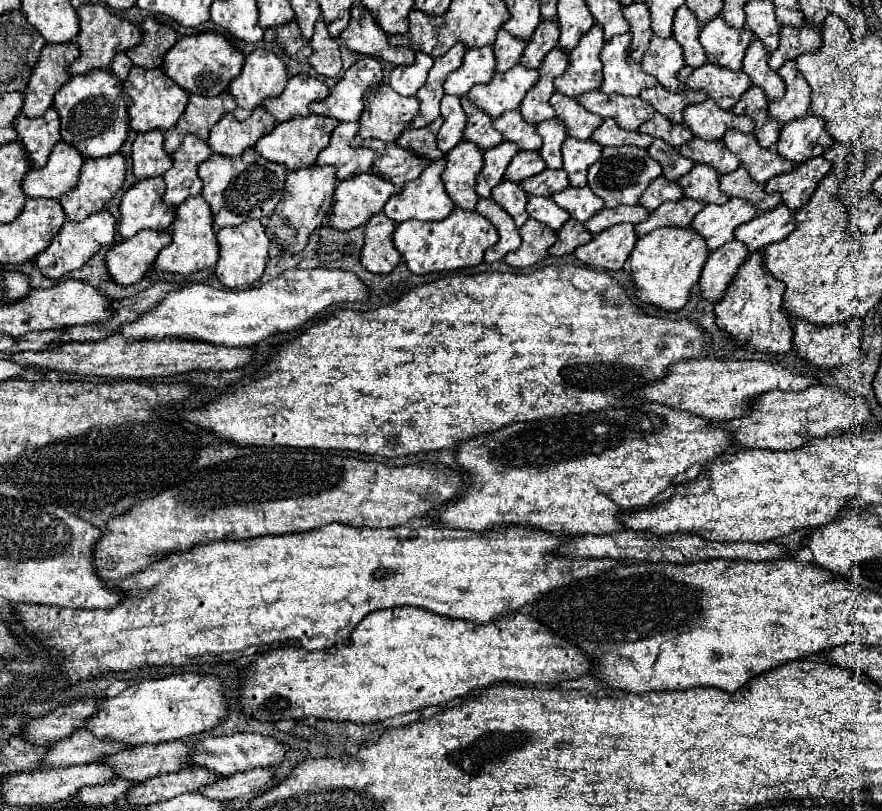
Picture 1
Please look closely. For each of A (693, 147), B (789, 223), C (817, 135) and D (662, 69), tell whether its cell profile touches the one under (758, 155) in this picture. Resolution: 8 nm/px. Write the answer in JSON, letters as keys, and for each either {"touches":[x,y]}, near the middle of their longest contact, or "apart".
{"A":{"touches":[731,151]},"B":"apart","C":{"touches":[785,157]},"D":"apart"}

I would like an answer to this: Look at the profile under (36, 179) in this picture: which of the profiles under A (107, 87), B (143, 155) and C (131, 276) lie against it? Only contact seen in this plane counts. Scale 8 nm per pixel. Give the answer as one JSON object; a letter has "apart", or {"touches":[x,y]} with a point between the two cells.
{"A":{"touches":[73,146]},"B":"apart","C":"apart"}

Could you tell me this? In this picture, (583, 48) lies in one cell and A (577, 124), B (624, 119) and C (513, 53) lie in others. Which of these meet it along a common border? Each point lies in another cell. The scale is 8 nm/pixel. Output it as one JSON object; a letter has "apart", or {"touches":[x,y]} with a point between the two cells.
{"A":{"touches":[566,94]},"B":{"touches":[587,91]},"C":"apart"}

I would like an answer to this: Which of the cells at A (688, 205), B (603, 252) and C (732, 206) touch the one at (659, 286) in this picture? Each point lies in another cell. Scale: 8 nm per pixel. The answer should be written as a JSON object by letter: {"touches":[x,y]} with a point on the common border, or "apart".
{"A":{"touches":[663,227]},"B":{"touches":[631,251]},"C":{"touches":[701,236]}}

